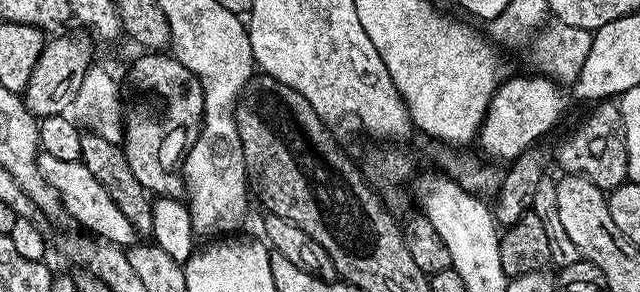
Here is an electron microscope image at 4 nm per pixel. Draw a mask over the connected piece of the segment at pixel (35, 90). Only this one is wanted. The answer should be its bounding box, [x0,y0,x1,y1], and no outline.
[23,29,95,120]

